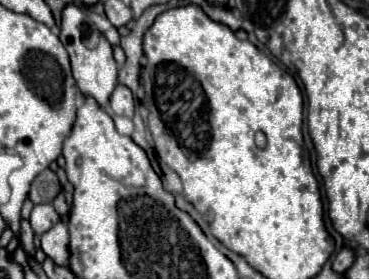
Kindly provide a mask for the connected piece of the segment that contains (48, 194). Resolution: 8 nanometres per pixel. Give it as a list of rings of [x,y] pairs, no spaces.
[[[49,168],[43,170],[31,184],[31,192],[29,192],[29,200],[33,204],[43,204],[43,202],[53,202],[53,198],[61,192],[61,184],[55,176],[55,172],[51,172]]]

